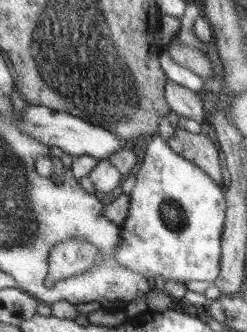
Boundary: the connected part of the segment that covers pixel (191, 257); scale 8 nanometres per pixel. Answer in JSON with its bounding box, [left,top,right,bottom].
[114,133,229,284]

